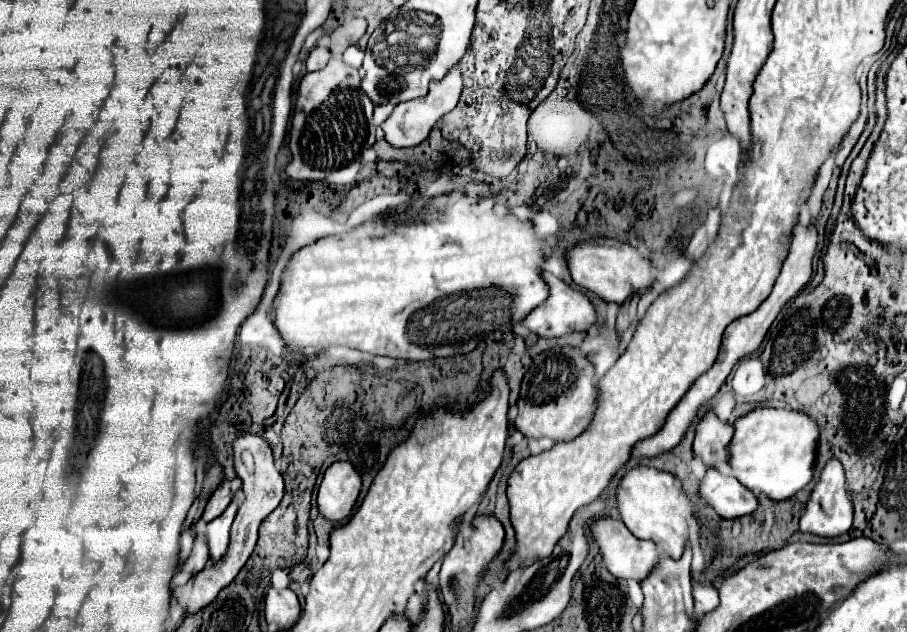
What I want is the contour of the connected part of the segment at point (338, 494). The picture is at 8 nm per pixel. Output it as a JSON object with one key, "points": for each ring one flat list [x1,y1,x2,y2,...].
{"points":[[333,462,319,486,319,512,333,522,343,522,351,514,359,496,361,476,351,462]]}

